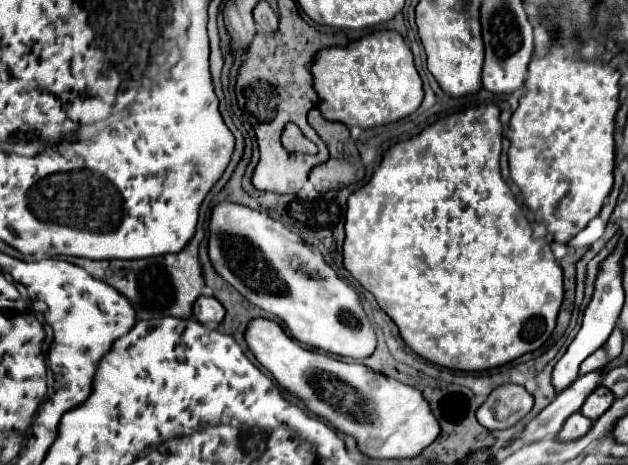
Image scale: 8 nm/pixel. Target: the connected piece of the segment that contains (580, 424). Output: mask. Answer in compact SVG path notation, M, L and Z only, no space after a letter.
M574 413L574 415L570 415L570 417L566 419L566 423L564 423L562 431L556 435L556 439L562 441L562 443L566 443L566 441L576 441L576 439L584 437L584 435L590 431L590 427L592 427L590 419L582 417L582 413Z

